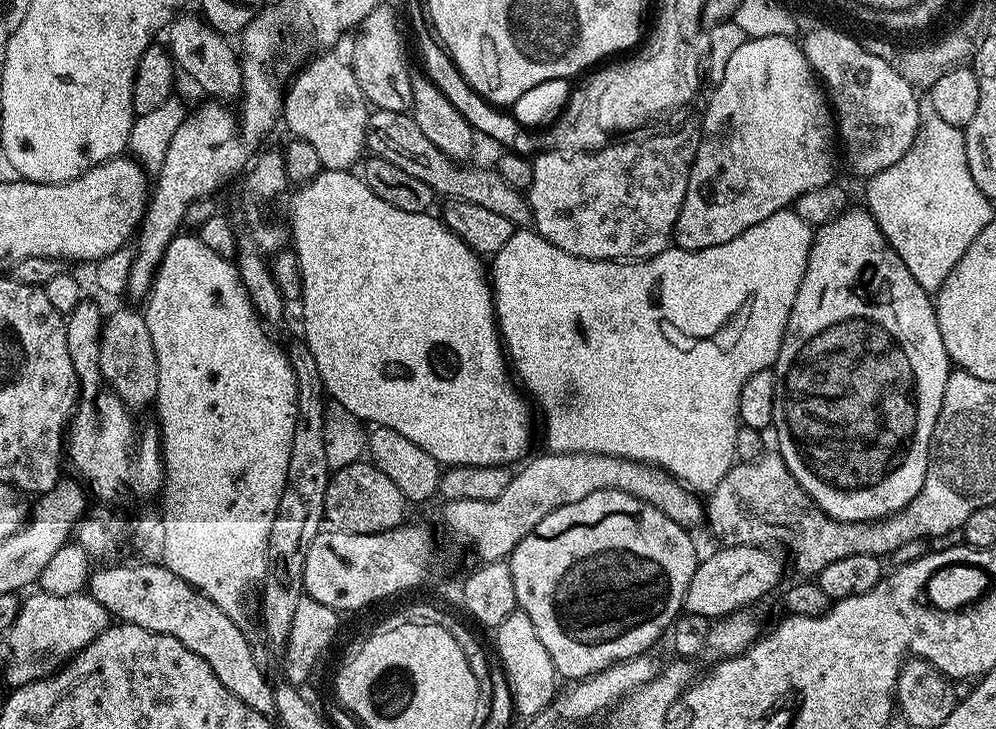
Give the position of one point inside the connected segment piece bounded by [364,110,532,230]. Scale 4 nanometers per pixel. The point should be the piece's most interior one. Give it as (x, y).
(393, 136)

